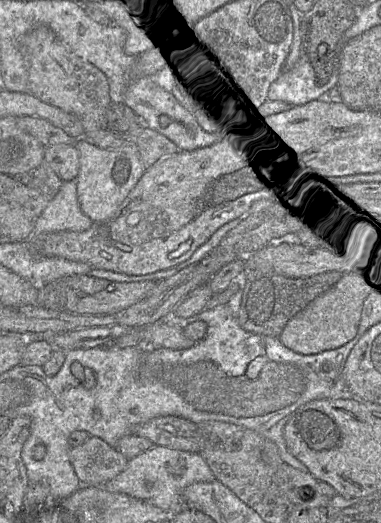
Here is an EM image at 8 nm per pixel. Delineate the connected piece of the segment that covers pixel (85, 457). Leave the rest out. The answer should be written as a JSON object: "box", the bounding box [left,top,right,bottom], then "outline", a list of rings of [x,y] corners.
{"box":[69,436,128,488],"outline":[[[90,436],[81,445],[72,447],[69,460],[80,480],[80,488],[113,479],[128,463],[128,459],[117,448],[96,436]]]}

